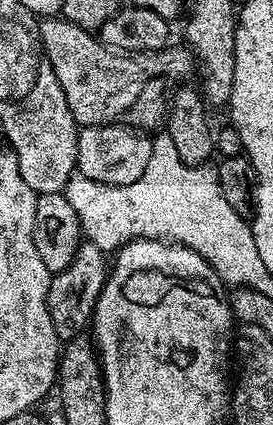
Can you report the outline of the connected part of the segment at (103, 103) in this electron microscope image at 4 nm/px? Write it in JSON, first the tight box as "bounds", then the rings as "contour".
{"bounds":[38,16,196,132],"contour":[[[61,16],[41,19],[38,31],[44,44],[44,52],[52,64],[52,72],[56,72],[60,88],[64,88],[64,100],[68,100],[68,108],[79,127],[117,124],[133,126],[143,132],[157,131],[168,113],[168,95],[175,88],[181,87],[185,83],[182,81],[196,70],[193,54],[182,44],[168,44],[163,50],[153,50],[147,54],[128,54],[105,46],[101,37]]]}

